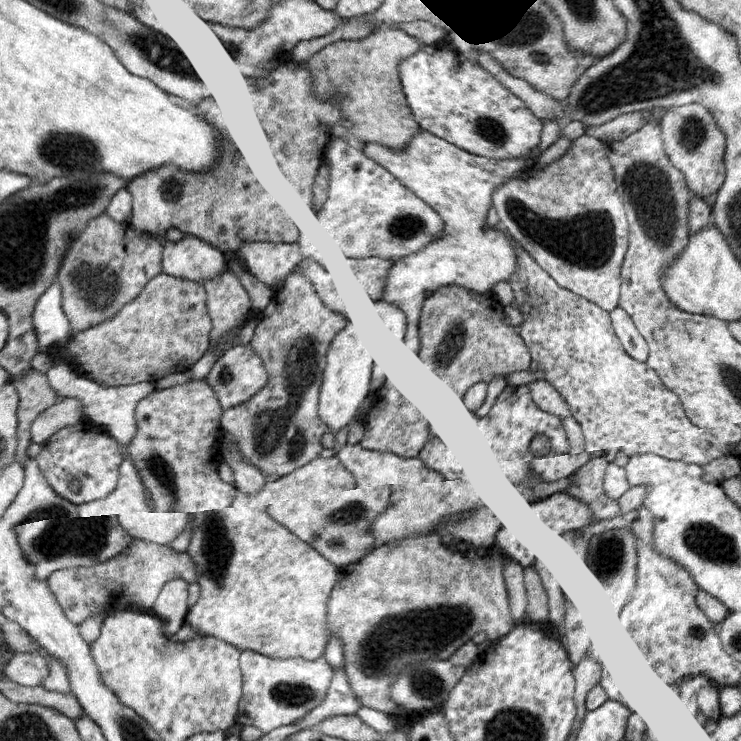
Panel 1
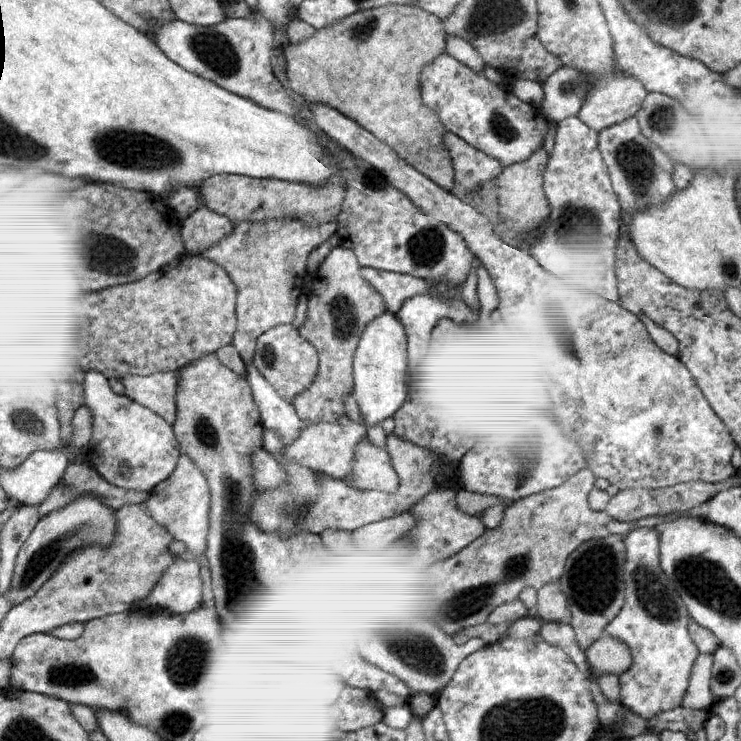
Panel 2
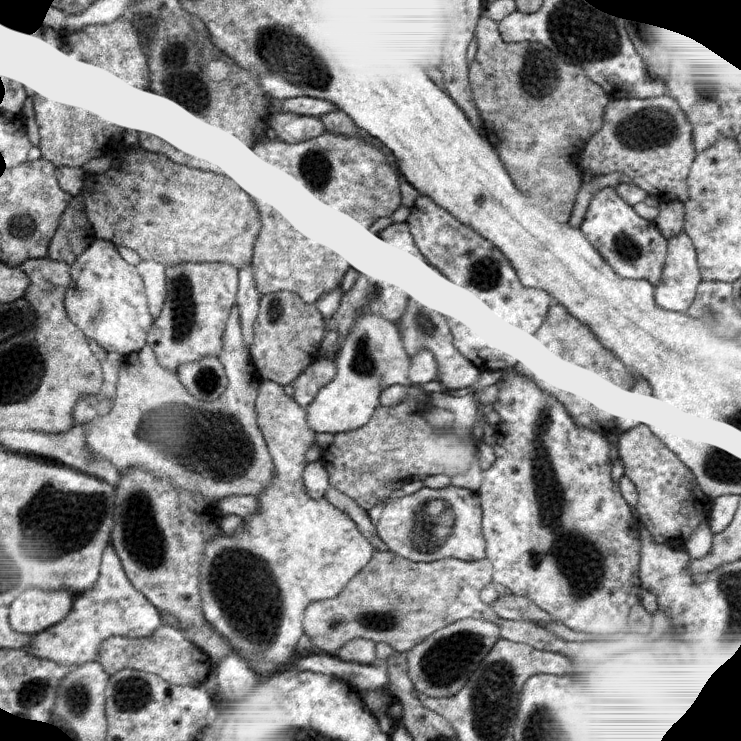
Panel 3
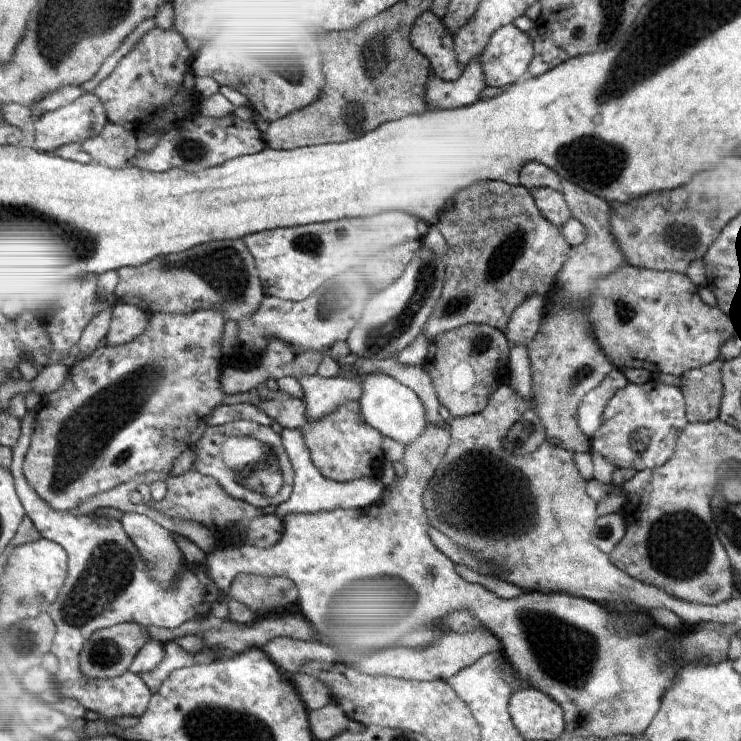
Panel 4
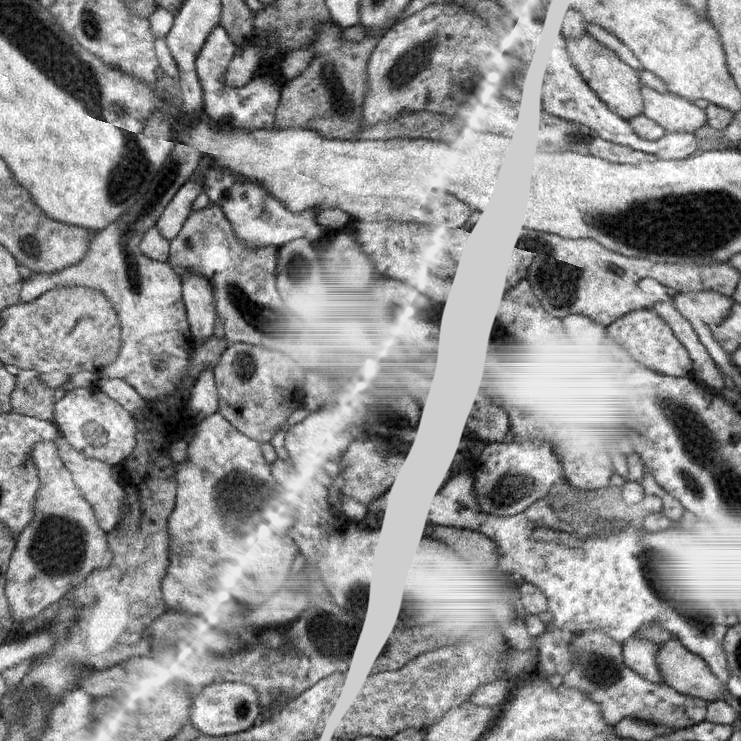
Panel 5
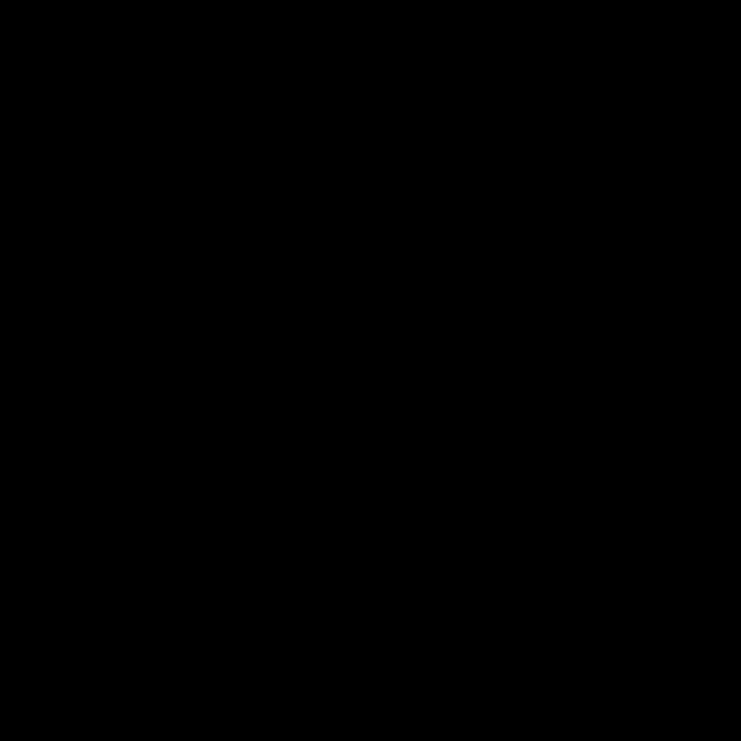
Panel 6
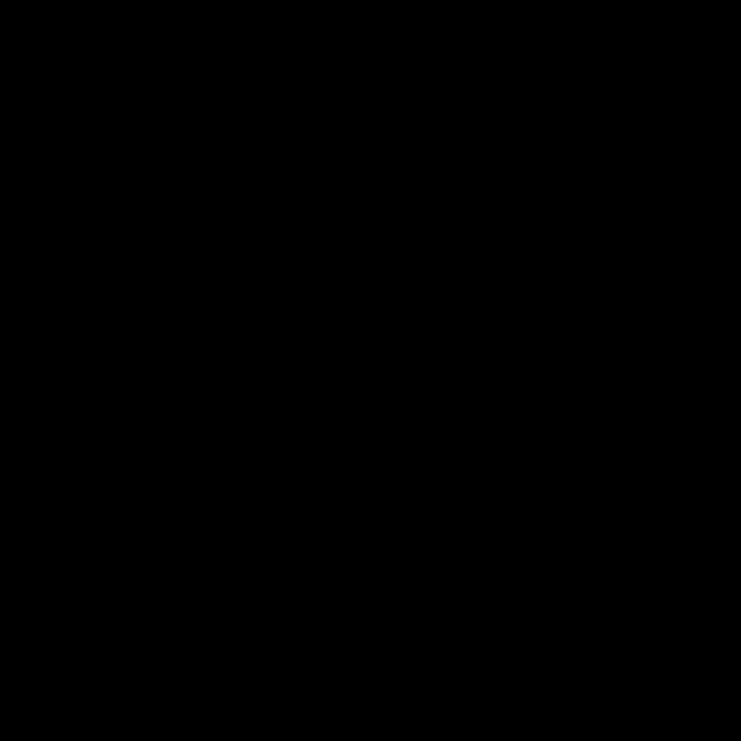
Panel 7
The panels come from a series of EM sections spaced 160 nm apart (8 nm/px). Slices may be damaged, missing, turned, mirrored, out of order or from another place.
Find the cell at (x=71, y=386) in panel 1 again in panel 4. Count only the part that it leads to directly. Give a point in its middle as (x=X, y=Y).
(x=587, y=414)

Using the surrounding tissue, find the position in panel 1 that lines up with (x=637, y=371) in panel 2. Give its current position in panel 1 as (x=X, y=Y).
(x=614, y=370)

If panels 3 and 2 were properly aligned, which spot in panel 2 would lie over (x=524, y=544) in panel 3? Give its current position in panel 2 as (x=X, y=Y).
(x=601, y=438)

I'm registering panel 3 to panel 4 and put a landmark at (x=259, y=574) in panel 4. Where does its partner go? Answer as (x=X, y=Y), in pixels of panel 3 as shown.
(x=357, y=612)

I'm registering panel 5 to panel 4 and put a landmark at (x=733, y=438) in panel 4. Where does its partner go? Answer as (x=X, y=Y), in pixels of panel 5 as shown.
(x=8, y=438)

